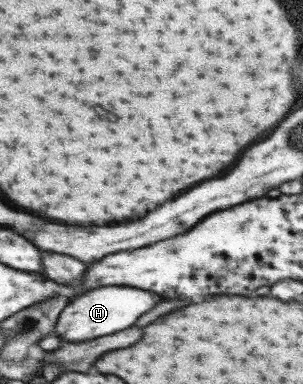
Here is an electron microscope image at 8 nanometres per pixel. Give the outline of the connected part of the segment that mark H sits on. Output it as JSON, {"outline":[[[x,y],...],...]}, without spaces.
{"outline":[[[102,287],[94,289],[76,301],[72,301],[66,311],[60,317],[60,323],[54,333],[60,335],[66,341],[88,341],[104,335],[112,335],[116,331],[132,327],[142,315],[152,311],[158,303],[162,303],[162,297],[156,293],[138,293],[136,287]]]}

